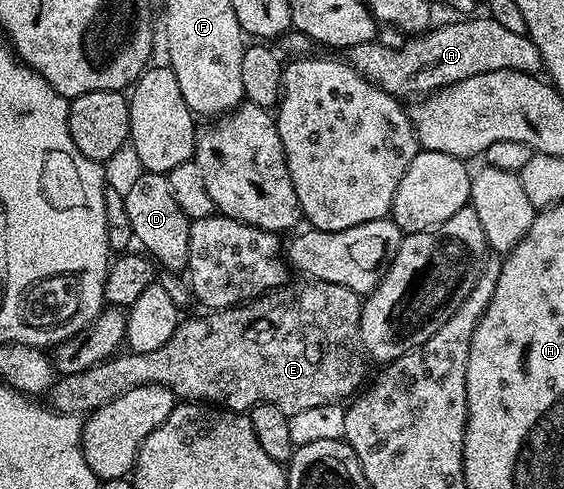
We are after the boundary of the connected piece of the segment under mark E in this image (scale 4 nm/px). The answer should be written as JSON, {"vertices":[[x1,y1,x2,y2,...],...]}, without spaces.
{"vertices":[[310,278,300,280,300,284,282,284,280,288,273,288,245,304,211,310,203,314,207,316,195,316,192,320,184,319,176,326,172,337,152,352,127,350,89,370,59,376,49,393,50,407,64,416,82,417,113,402,113,398,146,384,165,386,183,402,206,402,224,410,242,413,258,404,271,403,290,414,309,410,312,406,338,404,354,397,364,387,363,375,367,372,359,342,361,296,348,286,333,282]]}

